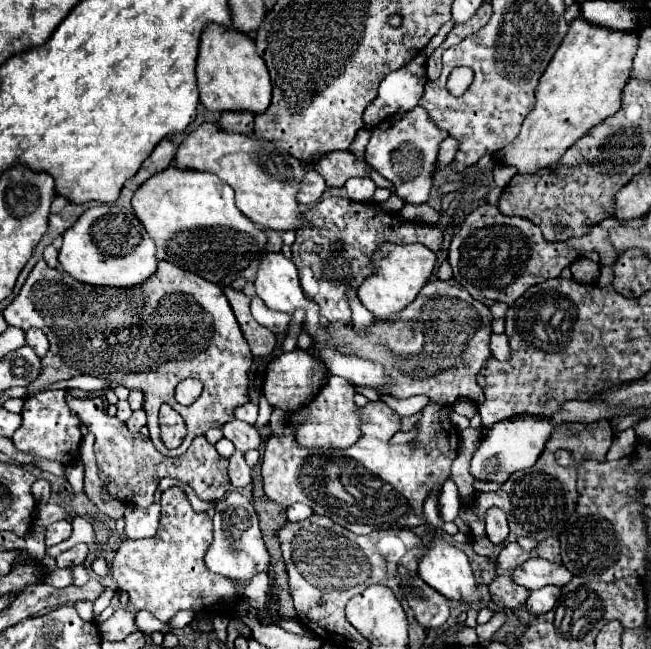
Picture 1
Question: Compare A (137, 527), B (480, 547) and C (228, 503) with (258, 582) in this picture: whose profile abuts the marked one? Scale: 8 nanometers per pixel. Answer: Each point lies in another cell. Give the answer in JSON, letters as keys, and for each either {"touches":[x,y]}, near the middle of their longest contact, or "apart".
{"A":"apart","B":"apart","C":{"touches":[257,572]}}

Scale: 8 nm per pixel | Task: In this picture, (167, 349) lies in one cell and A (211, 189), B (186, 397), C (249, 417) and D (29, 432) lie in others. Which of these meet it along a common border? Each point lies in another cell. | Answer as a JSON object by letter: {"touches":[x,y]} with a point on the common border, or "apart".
{"A":{"touches":[190,271]},"B":{"touches":[196,399]},"C":{"touches":[238,407]},"D":{"touches":[38,392]}}

